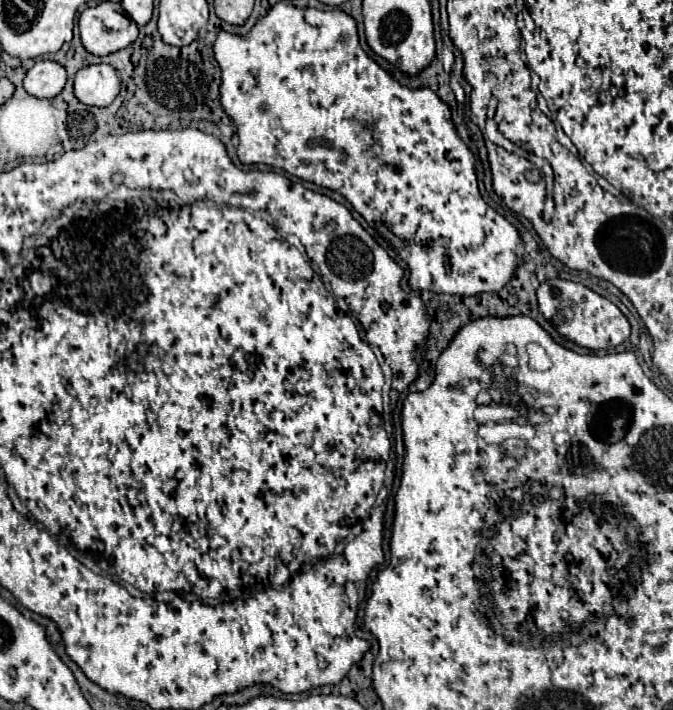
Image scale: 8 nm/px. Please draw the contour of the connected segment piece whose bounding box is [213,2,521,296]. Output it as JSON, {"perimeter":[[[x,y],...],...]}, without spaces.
{"perimeter":[[[275,4],[263,18],[257,20],[255,28],[247,36],[235,36],[221,32],[215,40],[215,58],[223,72],[221,82],[221,106],[229,114],[229,118],[237,124],[237,136],[239,136],[239,160],[243,164],[267,164],[273,168],[281,168],[297,178],[311,180],[319,186],[331,188],[347,198],[347,202],[353,206],[355,212],[359,212],[369,226],[377,228],[383,238],[389,240],[389,244],[395,248],[395,252],[407,262],[411,276],[409,284],[415,290],[433,290],[443,294],[459,294],[459,296],[475,296],[483,292],[497,292],[501,290],[513,276],[513,270],[517,266],[517,254],[515,246],[521,242],[519,232],[491,206],[487,206],[479,194],[477,188],[477,176],[473,168],[473,154],[463,144],[463,140],[457,136],[451,112],[449,108],[439,100],[439,96],[429,90],[409,90],[401,86],[395,78],[391,78],[375,60],[371,60],[365,50],[359,46],[357,38],[357,26],[351,16],[347,16],[341,10],[317,10],[317,8],[295,8],[291,4]]]}

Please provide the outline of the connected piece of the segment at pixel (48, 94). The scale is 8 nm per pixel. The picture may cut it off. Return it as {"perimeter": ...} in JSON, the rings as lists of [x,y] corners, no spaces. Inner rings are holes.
{"perimeter":[[[39,60],[25,76],[23,88],[35,98],[53,98],[63,90],[67,72],[61,64],[51,60]]]}

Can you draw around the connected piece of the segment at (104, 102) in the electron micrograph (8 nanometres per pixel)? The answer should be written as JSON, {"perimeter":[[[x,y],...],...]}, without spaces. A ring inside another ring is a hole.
{"perimeter":[[[93,64],[85,66],[75,76],[75,96],[81,104],[87,106],[109,106],[121,88],[121,80],[113,66]]]}

